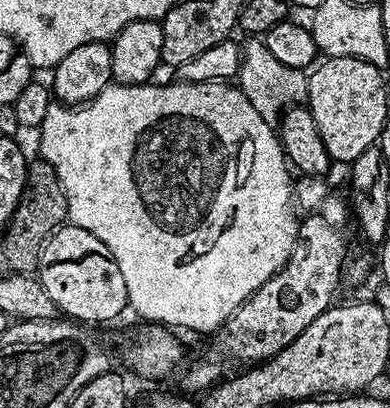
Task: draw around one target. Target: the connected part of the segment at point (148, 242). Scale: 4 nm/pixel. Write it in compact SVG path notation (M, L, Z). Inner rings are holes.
M261 40L247 41L250 42L242 49L242 65L236 78L236 84L242 88L243 94L240 90L233 89L233 84L220 81L184 81L173 83L174 85L111 83L104 91L100 91L100 95L94 97L92 103L74 108L58 103L53 106L52 112L44 115L44 123L40 127L40 157L54 168L64 187L69 224L96 235L96 239L100 239L100 243L104 243L104 247L110 249L112 259L116 259L120 267L120 275L124 275L129 308L135 309L143 317L143 322L161 323L167 327L177 327L179 330L191 329L194 333L213 334L226 324L226 320L252 296L254 290L285 267L288 255L292 251L300 217L299 214L294 214L296 202L292 177L290 181L291 170L288 168L286 154L282 152L282 142L278 140L275 126L286 110L307 100L310 83L303 70L288 67L288 63L280 63L280 59L274 58L272 51L268 51L268 47Z

